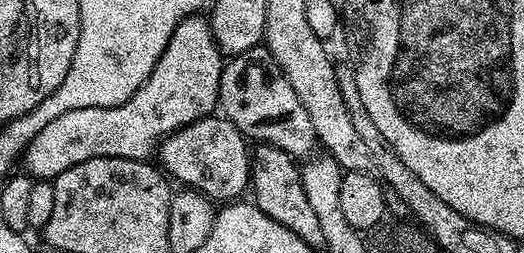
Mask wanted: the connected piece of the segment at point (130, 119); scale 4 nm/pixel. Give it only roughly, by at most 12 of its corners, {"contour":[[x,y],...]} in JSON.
{"contour":[[181,20],[125,104],[77,108],[28,144],[53,180],[94,158],[147,160],[214,115],[224,55]]}

